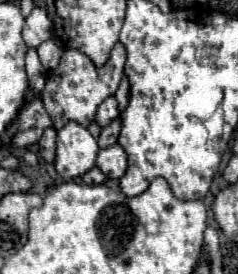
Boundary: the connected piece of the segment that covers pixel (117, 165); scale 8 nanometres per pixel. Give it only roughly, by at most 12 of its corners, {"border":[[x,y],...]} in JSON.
{"border":[[118,144],[98,152],[96,166],[112,180],[126,172],[126,154]]}

